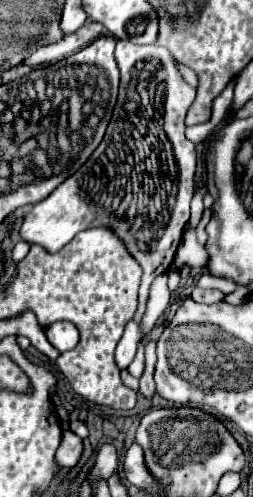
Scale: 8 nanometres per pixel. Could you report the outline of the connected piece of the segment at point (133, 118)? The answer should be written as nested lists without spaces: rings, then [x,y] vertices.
[[[118,41],[114,57],[120,69],[120,93],[102,143],[82,169],[32,207],[23,220],[20,237],[46,251],[60,251],[84,229],[96,225],[114,229],[114,235],[144,269],[138,311],[116,347],[116,365],[126,369],[144,339],[140,323],[148,303],[148,289],[158,275],[168,271],[172,263],[170,249],[182,239],[184,225],[190,219],[190,199],[196,187],[196,147],[184,135],[184,117],[196,89],[180,77],[170,51],[158,45],[144,47]]]

